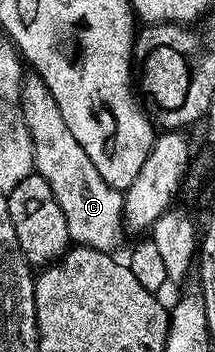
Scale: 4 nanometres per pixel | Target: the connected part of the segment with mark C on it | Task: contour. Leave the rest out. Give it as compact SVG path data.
M24 75L19 106L33 142L35 172L49 182L49 190L53 190L61 214L65 214L65 226L69 226L72 241L85 248L114 253L119 239L125 236L123 192L109 186L109 182L97 174L97 166L89 162L89 154L85 154L81 142L77 142L69 126L65 126L65 118L40 76Z

